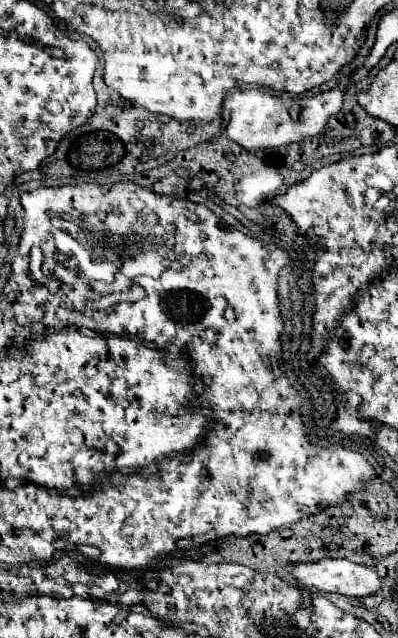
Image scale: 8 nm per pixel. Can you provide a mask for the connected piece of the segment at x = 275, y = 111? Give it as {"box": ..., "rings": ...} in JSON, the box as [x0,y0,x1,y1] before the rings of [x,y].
{"box":[226,87,343,149],"rings":[[[248,87],[232,91],[228,97],[230,105],[230,121],[226,127],[228,137],[244,149],[266,149],[280,147],[288,143],[302,141],[304,137],[316,135],[324,129],[326,121],[340,111],[343,104],[343,92],[338,87],[330,91],[322,91],[312,97],[294,97],[294,99],[278,99],[266,93],[260,87]]]}

